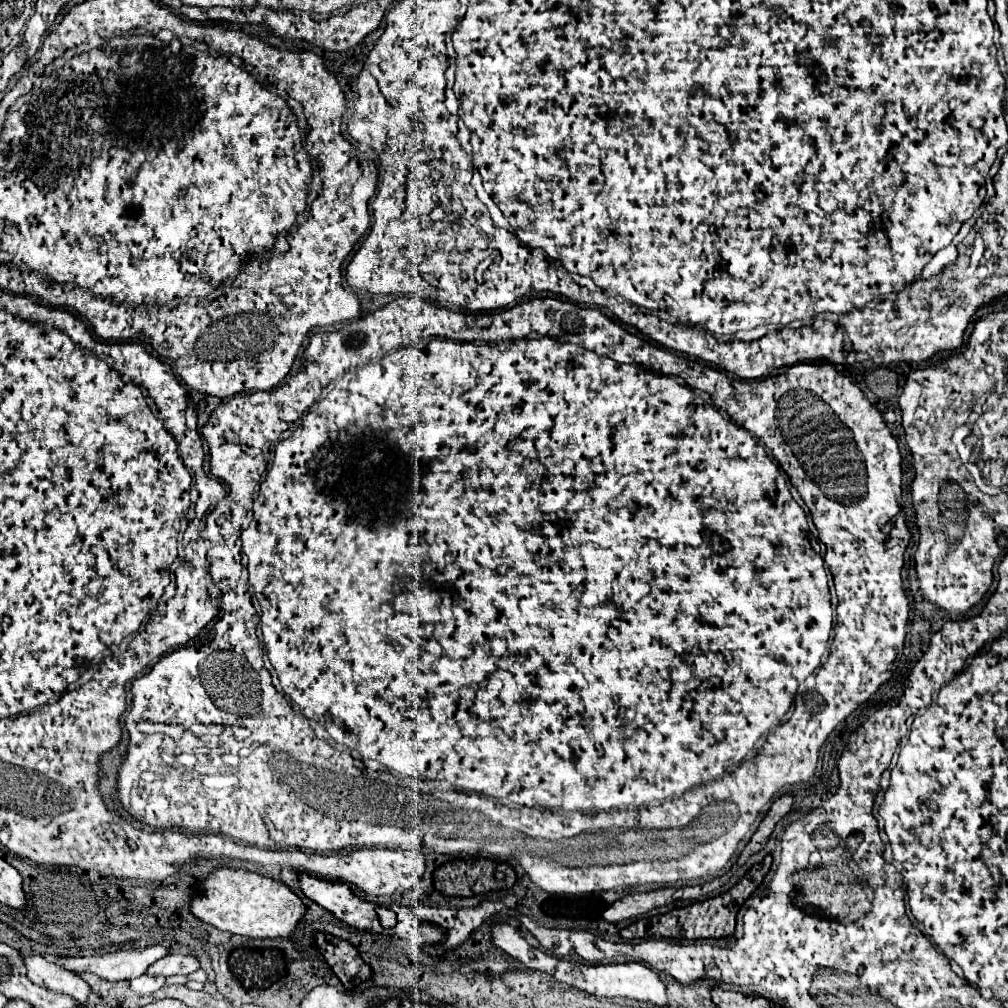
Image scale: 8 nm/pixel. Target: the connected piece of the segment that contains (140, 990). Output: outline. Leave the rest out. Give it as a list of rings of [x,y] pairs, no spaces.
[[[143,974],[143,976],[131,980],[131,988],[133,988],[137,994],[153,994],[153,992],[157,992],[163,984],[165,984],[165,978],[163,978],[163,976],[147,976],[147,974]]]

